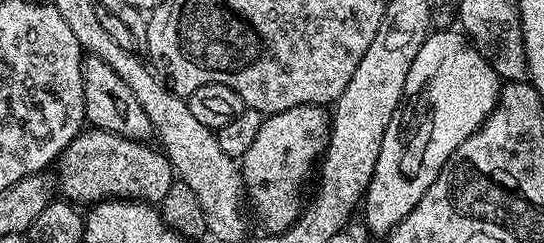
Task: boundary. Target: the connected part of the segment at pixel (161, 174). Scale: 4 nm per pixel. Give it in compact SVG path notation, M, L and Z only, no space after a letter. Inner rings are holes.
M83 129L78 132L76 138L69 143L67 147L62 151L62 154L58 156L56 160L56 168L58 167L58 183L56 179L56 191L58 191L63 200L69 201L75 205L93 205L95 203L103 203L106 199L129 199L131 201L137 201L139 203L149 203L151 205L160 205L164 201L165 195L168 193L168 189L172 189L172 185L176 181L174 173L174 166L170 164L170 159L161 151L157 146L149 147L151 144L146 141L139 141L136 139L129 139L128 137L120 137L116 133L108 133L107 131L99 131L97 129Z

